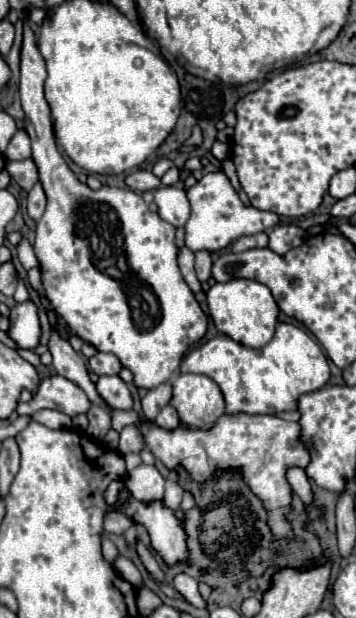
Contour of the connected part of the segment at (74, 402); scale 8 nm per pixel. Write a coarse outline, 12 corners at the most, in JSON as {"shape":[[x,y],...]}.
{"shape":[[59,374],[45,378],[17,414],[43,408],[87,414],[85,392]]}

